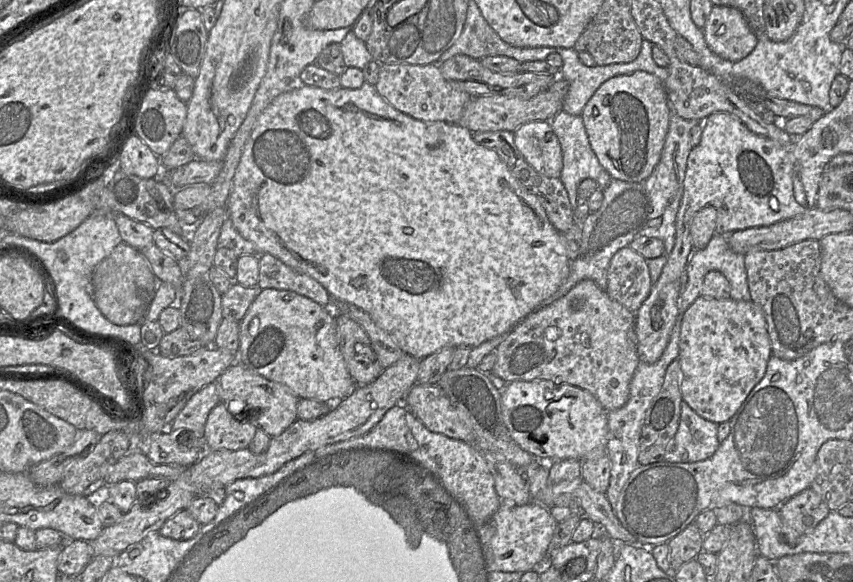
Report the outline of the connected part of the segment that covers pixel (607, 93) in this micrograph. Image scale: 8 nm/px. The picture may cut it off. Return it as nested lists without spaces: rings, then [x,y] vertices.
[[[636,71],[605,81],[581,117],[600,164],[613,178],[638,183],[652,174],[661,159],[671,113],[664,83],[652,73]]]

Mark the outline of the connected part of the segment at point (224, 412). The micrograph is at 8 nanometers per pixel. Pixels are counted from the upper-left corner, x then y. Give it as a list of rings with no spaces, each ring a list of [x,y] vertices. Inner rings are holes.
[[[227,402],[217,404],[209,413],[204,429],[207,450],[239,450],[248,448],[257,427],[241,423],[228,410]]]

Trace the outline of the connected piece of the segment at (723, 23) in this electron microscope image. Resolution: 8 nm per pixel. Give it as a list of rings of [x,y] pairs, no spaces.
[[[714,5],[703,28],[709,48],[729,61],[740,61],[756,47],[759,38],[742,11]]]

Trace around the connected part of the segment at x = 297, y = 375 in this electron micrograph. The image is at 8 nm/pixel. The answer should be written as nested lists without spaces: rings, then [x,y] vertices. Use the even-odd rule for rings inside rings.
[[[266,288],[260,290],[239,323],[237,362],[269,380],[286,385],[299,398],[335,404],[356,388],[338,346],[336,315],[327,307],[294,291]]]

